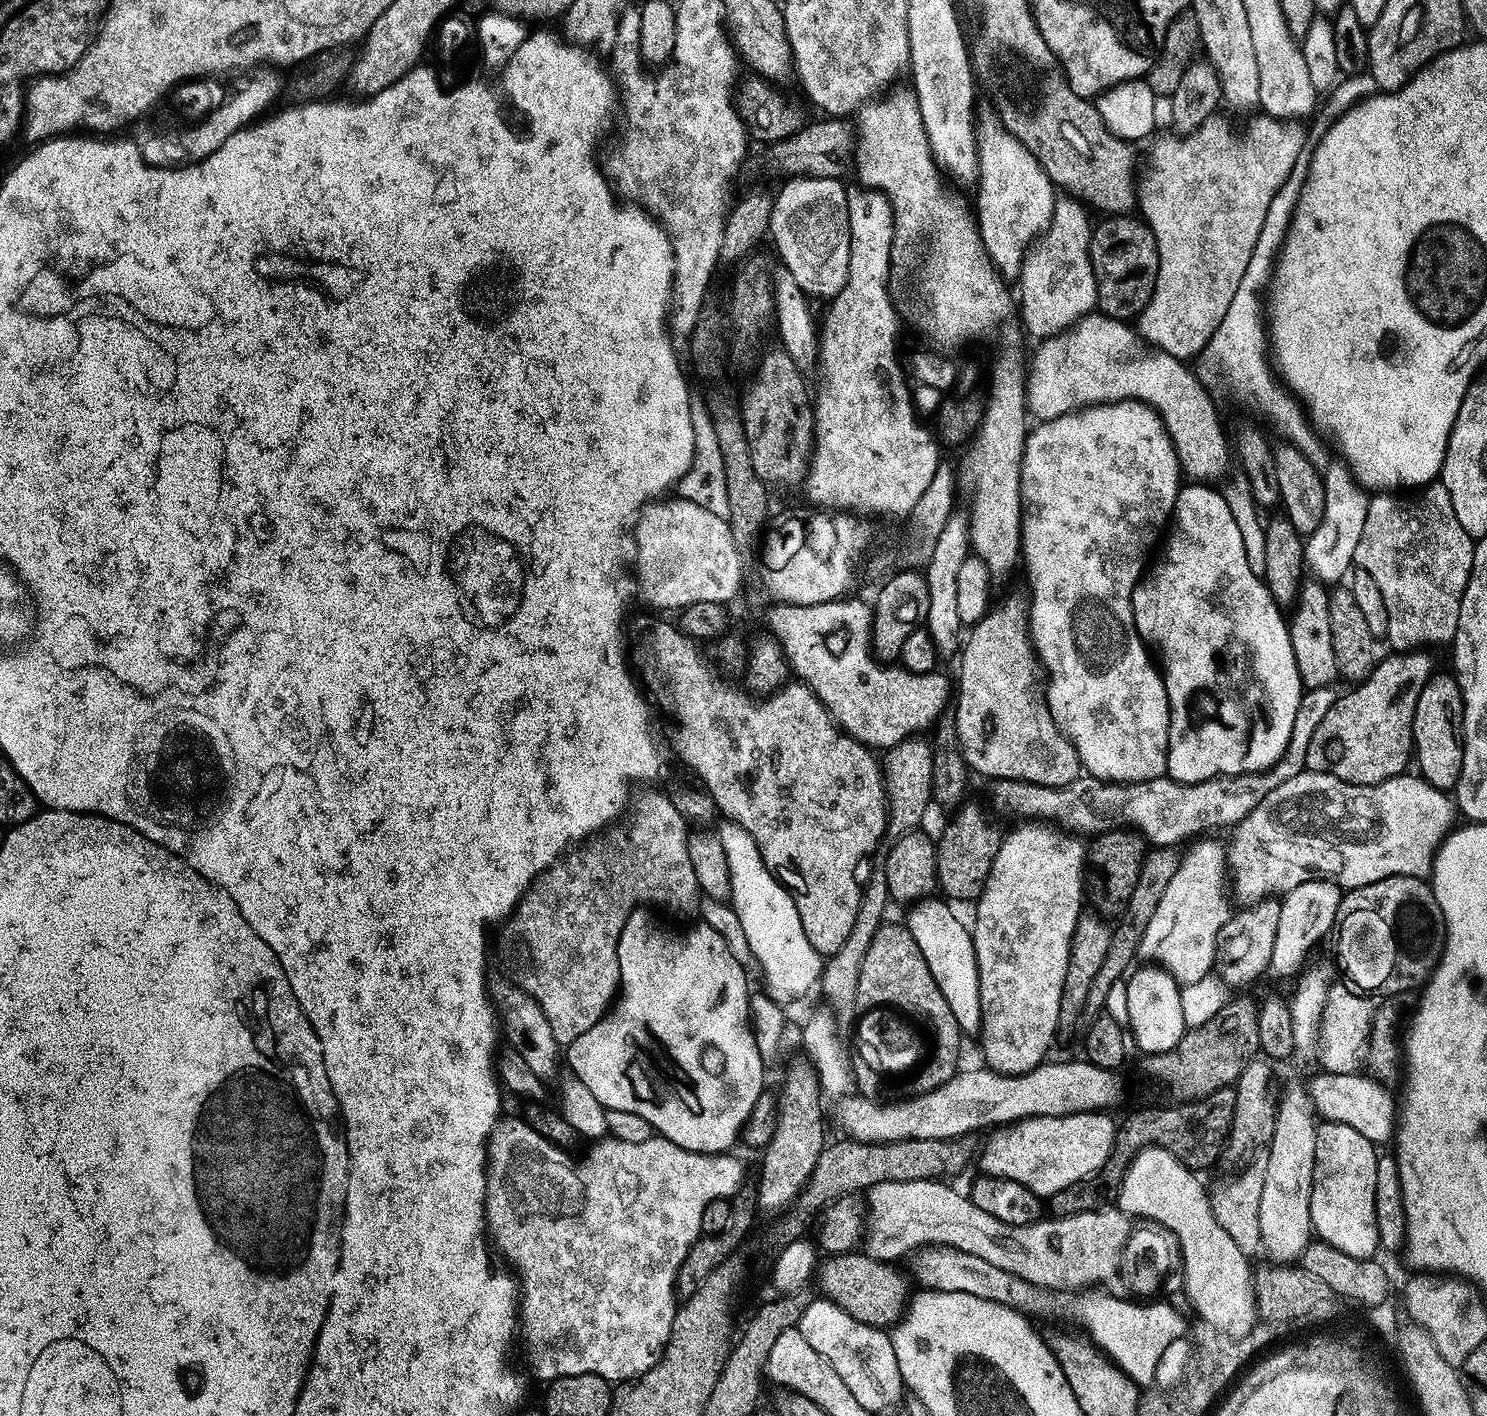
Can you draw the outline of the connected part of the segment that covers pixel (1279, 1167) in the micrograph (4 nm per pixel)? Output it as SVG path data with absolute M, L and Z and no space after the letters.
M1304 1103L1293 1120L1276 1118L1275 1132L1268 1145L1267 1167L1259 1206L1259 1232L1263 1251L1273 1263L1292 1264L1303 1256L1312 1242L1314 1229L1310 1218L1313 1162L1316 1149L1316 1122Z

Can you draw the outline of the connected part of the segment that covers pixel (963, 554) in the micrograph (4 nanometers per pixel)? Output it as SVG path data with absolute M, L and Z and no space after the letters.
M953 514L944 529L932 543L928 556L928 569L922 575L928 584L928 614L926 627L937 653L955 653L962 644L962 625L958 614L957 578L965 559L970 556L968 546L968 522L963 515Z

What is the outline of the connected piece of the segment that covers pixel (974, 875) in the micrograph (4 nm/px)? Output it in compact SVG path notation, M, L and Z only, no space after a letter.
M965 803L955 813L956 816L944 828L936 846L936 879L939 891L945 892L949 901L975 901L988 877L990 866L994 862L994 854L998 854L1002 832L988 821L988 816L976 804Z

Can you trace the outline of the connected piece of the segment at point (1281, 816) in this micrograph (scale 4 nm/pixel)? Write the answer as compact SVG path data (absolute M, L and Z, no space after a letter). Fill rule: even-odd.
M1305 770L1294 778L1290 778L1290 782L1282 782L1282 786L1270 790L1270 794L1266 794L1266 798L1262 798L1262 802L1258 802L1258 806L1254 806L1254 810L1250 810L1250 814L1246 814L1246 818L1235 825L1234 831L1231 833L1231 835L1233 834L1232 841L1227 841L1226 844L1226 868L1230 873L1231 895L1234 900L1234 895L1236 895L1237 905L1247 906L1258 900L1266 900L1277 894L1289 892L1314 880L1331 880L1341 890L1358 890L1367 884L1377 884L1387 876L1427 877L1431 873L1432 859L1436 856L1437 848L1444 841L1444 837L1453 831L1454 825L1457 823L1457 821L1455 822L1456 816L1458 817L1458 809L1455 799L1449 793L1439 792L1434 786L1430 786L1419 774L1395 776L1386 782L1377 784L1351 784L1334 778L1329 772Z

